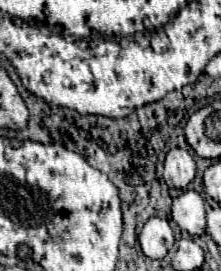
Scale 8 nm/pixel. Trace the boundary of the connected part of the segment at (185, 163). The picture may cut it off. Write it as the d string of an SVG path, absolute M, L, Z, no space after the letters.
M174 148L166 154L164 160L164 182L168 188L186 188L196 176L194 158L180 148Z

